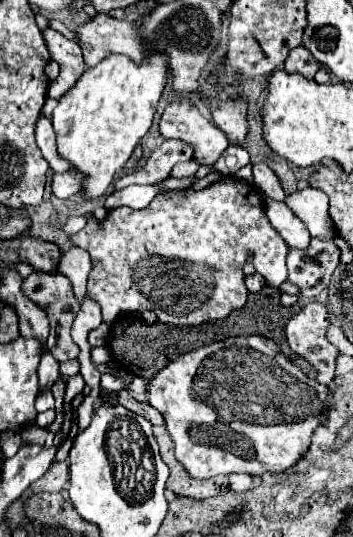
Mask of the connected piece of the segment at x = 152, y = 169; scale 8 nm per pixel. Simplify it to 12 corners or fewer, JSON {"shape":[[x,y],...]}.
{"shape":[[167,139],[143,169],[125,175],[115,189],[131,183],[157,185],[179,161],[193,159],[193,147]]}

